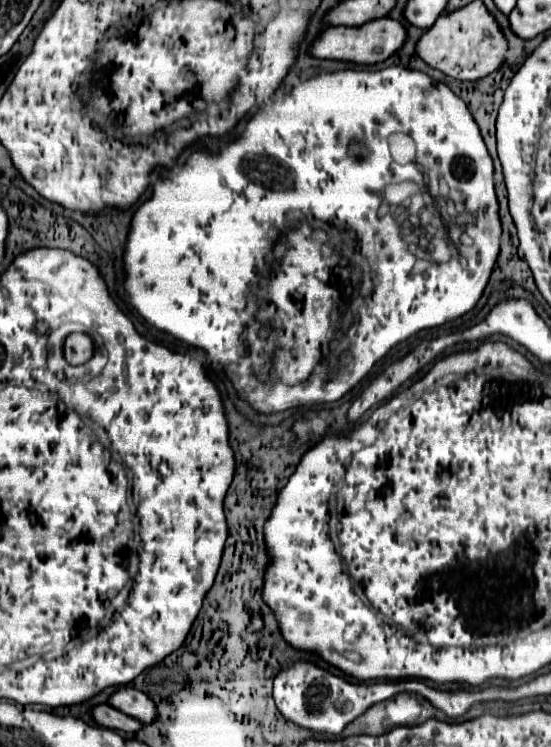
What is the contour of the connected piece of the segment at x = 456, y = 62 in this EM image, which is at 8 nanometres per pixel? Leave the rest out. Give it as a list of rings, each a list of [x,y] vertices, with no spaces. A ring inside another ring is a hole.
[[[472,2],[464,8],[442,12],[436,24],[424,30],[424,34],[416,42],[416,54],[428,66],[444,72],[450,78],[478,80],[498,70],[498,66],[504,62],[506,40],[498,28],[498,22],[488,14],[486,6],[480,2]]]

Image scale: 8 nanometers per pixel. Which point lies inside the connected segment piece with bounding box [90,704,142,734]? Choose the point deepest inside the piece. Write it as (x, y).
(105, 715)

